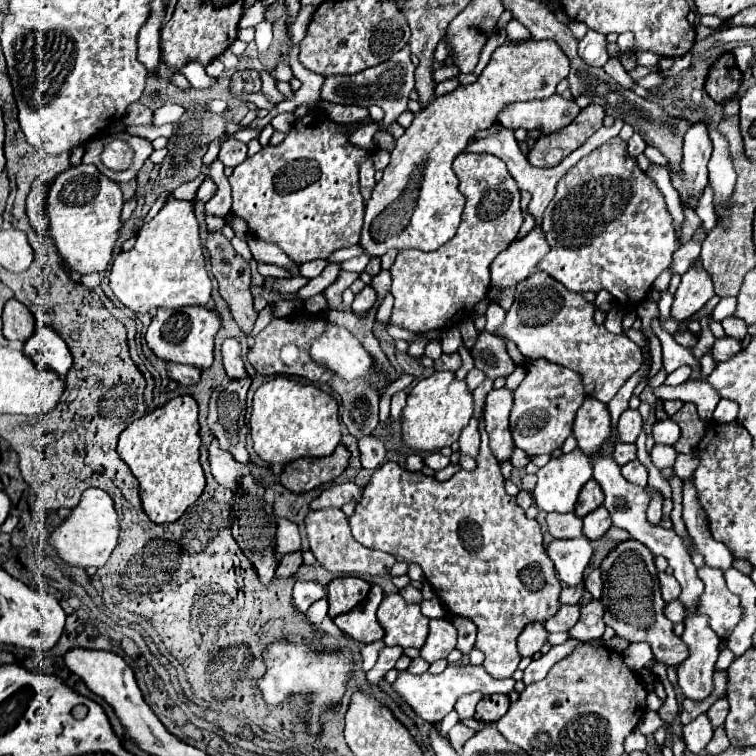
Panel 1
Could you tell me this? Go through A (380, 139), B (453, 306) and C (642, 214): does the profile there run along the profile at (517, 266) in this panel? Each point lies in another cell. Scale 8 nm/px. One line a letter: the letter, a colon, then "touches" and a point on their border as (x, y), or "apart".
A: apart
B: touches (495, 257)
C: touches (547, 244)

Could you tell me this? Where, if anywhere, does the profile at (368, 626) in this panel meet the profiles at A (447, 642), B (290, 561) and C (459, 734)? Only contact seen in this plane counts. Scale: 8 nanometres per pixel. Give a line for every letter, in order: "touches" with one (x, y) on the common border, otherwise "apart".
A: apart
B: apart
C: apart

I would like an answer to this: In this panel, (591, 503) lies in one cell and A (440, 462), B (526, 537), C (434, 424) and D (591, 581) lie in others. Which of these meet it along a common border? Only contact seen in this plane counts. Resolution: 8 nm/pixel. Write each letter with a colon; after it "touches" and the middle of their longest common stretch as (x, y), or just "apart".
A: apart
B: apart
C: apart
D: apart

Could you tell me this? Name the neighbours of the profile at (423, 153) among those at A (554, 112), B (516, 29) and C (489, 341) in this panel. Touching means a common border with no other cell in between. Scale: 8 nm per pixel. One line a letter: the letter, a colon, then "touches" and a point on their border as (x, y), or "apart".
A: touches (521, 101)
B: touches (518, 40)
C: apart

